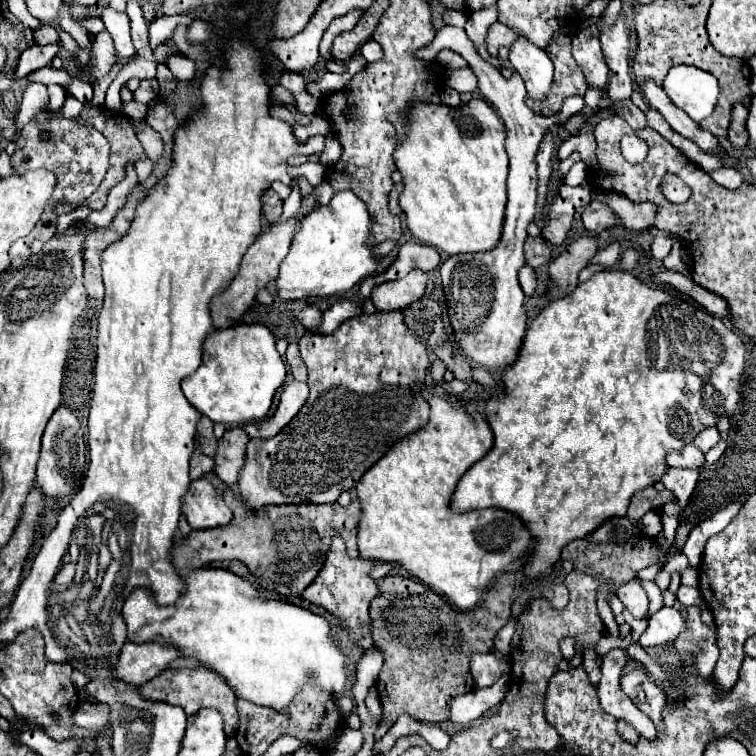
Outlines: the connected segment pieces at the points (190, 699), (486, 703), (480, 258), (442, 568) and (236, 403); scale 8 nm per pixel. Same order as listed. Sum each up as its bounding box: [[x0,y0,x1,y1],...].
[[140,668,238,736],[450,678,508,726],[416,26,585,368],[356,384,534,610],[182,322,286,424]]

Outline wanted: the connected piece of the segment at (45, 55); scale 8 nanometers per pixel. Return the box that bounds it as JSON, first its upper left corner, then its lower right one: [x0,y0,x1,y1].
[14,44,60,82]

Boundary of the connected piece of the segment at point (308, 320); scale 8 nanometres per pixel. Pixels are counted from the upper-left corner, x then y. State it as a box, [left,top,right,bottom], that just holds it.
[298,305,322,330]

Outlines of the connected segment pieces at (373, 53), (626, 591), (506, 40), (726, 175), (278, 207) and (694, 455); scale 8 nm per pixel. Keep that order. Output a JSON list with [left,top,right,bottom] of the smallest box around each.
[[362,40,384,62],[616,580,648,618],[486,22,512,56],[710,166,744,188],[262,188,282,222],[666,444,704,468]]

